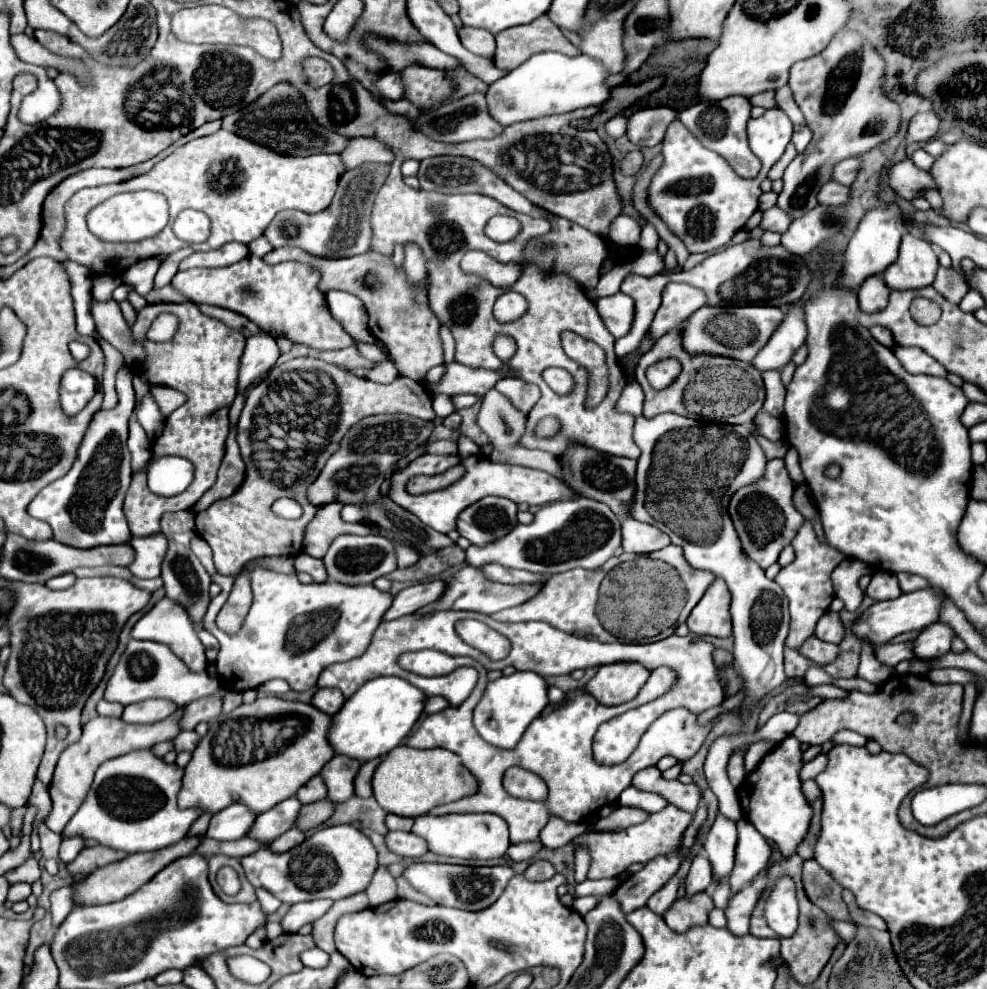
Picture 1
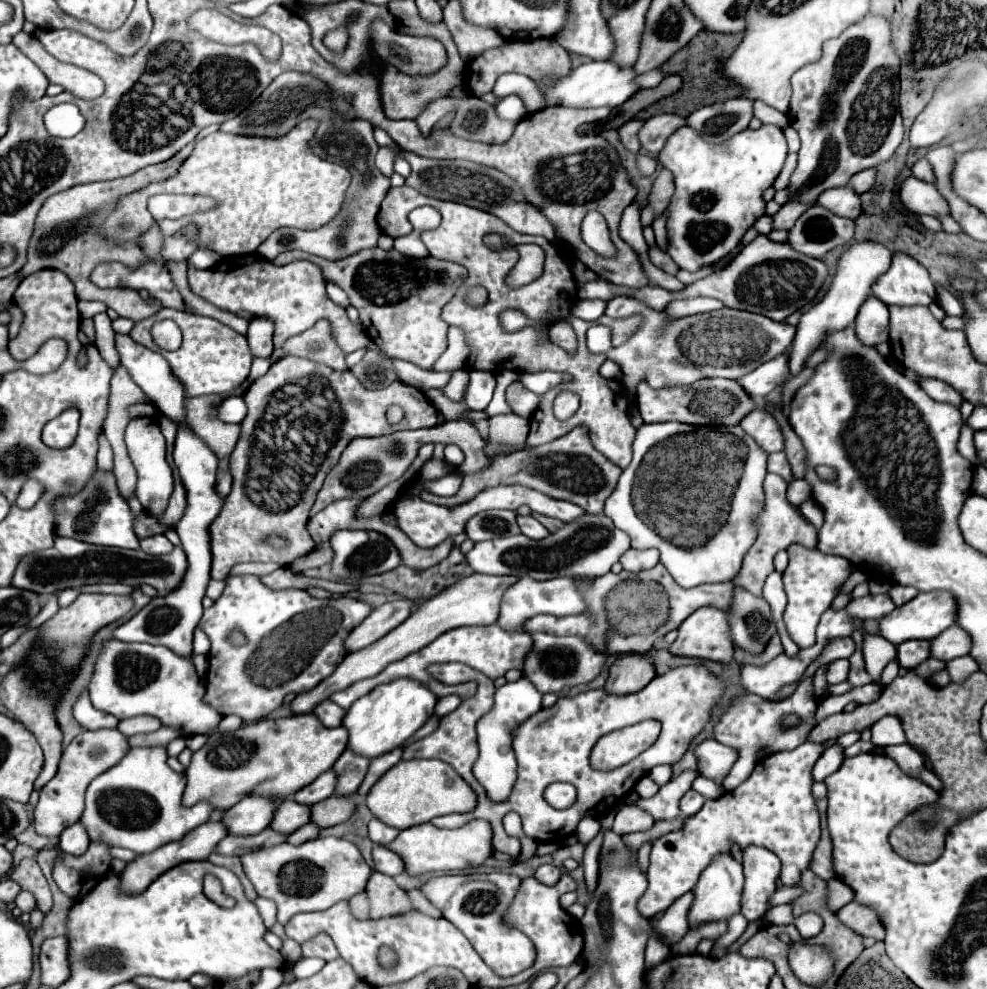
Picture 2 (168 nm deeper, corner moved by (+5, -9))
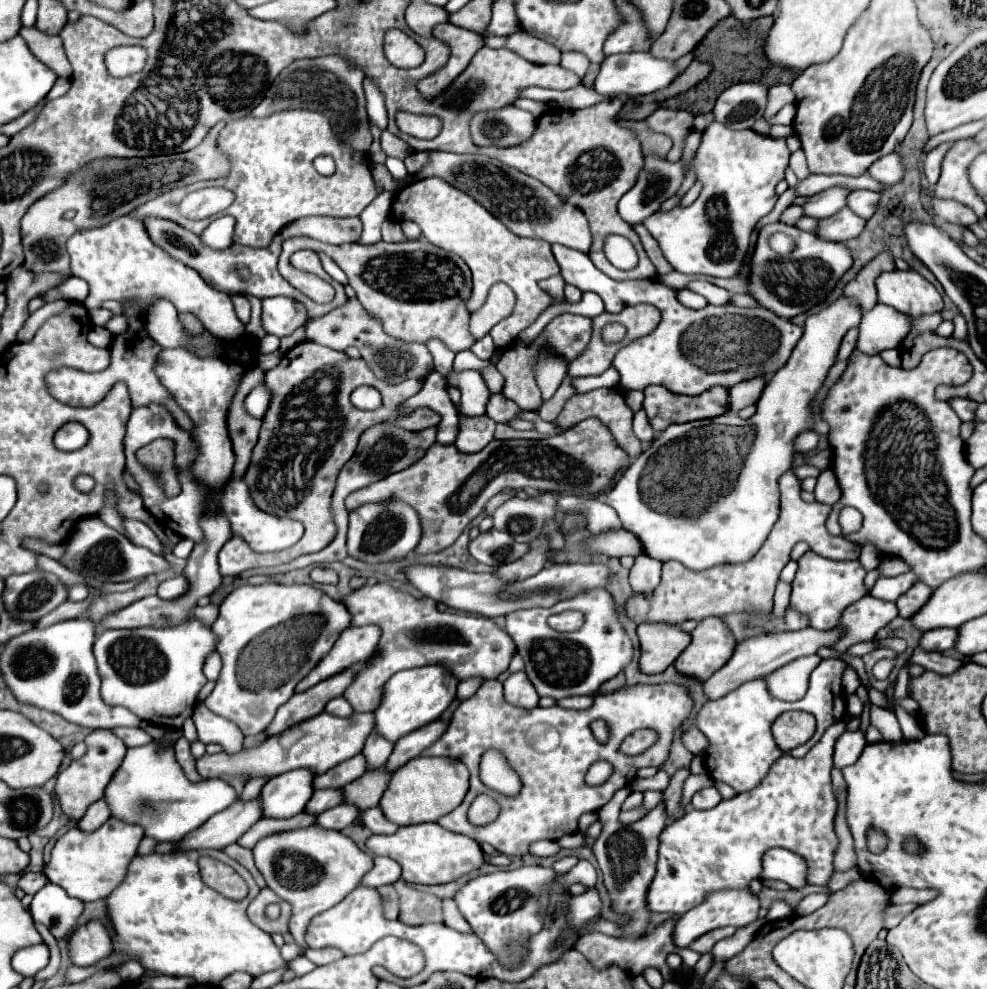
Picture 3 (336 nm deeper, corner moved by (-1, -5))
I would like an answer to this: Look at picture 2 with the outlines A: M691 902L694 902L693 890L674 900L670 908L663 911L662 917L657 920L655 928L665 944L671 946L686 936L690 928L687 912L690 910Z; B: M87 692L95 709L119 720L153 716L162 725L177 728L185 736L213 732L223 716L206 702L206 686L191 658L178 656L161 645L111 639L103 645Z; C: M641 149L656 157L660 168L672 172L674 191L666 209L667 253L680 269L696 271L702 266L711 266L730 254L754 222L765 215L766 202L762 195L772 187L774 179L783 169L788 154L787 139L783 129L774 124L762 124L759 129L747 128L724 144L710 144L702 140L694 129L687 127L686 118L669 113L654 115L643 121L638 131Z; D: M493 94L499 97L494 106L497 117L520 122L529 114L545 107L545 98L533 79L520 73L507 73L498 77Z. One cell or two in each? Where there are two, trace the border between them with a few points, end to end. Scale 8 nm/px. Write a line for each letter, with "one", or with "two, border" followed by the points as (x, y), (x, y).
A: one
B: one
C: two, border (686, 125), (684, 124), (678, 128), (665, 141), (656, 157)
D: two, border (499, 98), (506, 94), (516, 93), (523, 101), (529, 113)

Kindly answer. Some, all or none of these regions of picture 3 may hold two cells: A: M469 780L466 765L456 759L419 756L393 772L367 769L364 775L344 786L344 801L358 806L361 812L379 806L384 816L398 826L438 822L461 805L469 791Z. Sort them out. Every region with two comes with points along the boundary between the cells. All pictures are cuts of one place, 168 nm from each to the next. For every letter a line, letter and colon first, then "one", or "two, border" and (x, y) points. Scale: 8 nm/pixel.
A: two, border (393, 772), (387, 787), (378, 801), (379, 805)

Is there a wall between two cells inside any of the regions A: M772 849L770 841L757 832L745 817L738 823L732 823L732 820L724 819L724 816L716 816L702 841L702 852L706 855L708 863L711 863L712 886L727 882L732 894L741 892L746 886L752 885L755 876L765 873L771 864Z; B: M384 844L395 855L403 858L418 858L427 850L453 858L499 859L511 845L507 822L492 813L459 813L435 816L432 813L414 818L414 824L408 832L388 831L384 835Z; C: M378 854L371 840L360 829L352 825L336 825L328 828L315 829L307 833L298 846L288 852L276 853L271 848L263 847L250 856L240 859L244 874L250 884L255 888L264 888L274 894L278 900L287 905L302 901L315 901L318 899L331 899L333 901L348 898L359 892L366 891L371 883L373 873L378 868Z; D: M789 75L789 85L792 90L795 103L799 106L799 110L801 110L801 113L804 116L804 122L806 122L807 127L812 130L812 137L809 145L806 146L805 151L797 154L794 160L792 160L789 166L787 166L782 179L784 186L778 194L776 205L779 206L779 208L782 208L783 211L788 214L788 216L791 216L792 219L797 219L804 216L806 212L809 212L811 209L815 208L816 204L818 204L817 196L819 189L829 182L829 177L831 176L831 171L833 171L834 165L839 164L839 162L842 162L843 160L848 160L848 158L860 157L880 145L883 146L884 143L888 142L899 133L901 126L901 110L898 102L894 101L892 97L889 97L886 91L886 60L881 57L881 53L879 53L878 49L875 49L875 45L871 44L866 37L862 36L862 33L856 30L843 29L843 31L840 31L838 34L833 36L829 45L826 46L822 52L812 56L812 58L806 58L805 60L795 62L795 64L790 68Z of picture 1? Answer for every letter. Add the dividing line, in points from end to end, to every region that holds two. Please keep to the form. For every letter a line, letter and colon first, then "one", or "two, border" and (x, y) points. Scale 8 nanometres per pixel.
A: two, border (736, 823), (737, 840), (734, 865), (727, 881)
B: two, border (409, 831), (418, 835), (425, 842), (427, 849)
C: one
D: one

